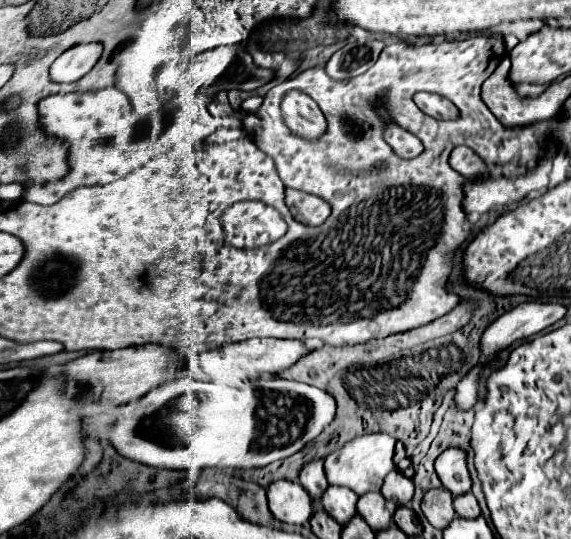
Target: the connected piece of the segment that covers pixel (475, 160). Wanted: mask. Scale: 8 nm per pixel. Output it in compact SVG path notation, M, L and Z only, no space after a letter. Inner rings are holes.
M466 146L456 147L450 155L449 163L454 170L470 180L490 175L490 170L482 159Z

